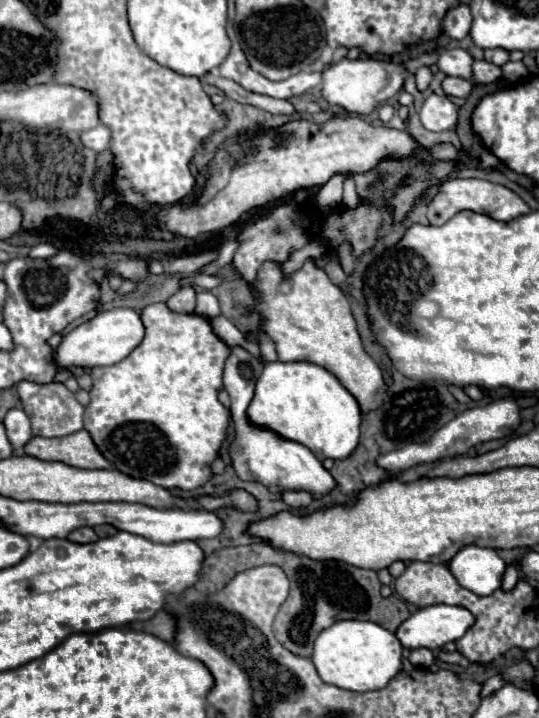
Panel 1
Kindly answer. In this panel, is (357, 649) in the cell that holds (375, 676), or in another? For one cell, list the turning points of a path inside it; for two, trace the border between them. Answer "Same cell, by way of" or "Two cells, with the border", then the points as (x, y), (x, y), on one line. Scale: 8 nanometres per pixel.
Same cell, by way of (376, 672)

